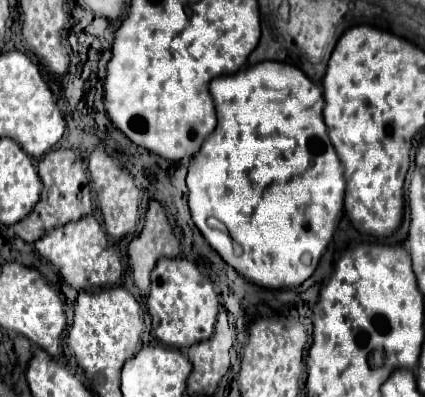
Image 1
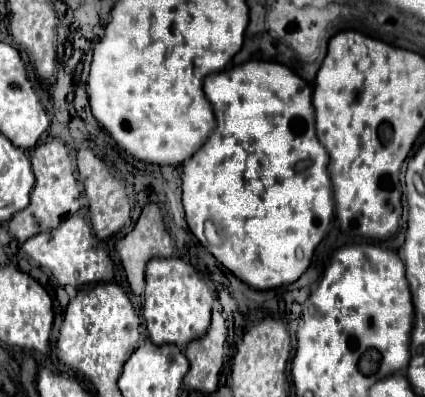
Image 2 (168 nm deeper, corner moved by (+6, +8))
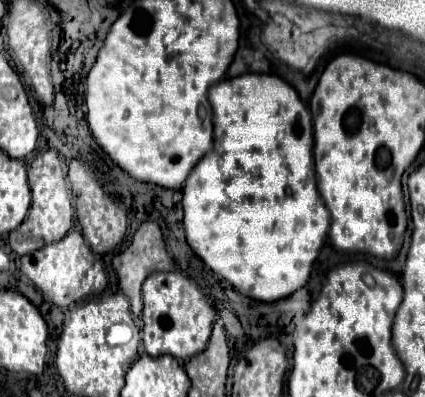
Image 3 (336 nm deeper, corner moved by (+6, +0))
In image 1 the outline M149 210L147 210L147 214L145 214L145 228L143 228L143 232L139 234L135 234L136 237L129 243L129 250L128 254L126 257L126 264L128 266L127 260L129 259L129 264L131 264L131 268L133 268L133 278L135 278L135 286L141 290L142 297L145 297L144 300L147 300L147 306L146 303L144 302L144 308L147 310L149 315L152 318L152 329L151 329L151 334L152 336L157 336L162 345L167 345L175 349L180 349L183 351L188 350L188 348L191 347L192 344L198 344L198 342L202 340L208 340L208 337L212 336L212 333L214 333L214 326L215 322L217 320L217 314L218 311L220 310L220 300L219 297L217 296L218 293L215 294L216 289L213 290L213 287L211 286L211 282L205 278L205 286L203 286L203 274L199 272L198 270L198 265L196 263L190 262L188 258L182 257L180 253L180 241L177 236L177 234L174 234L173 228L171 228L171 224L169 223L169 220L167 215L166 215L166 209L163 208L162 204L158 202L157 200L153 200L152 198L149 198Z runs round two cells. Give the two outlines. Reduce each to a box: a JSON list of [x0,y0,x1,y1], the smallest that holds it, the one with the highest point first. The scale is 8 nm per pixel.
[[126,198,181,297],[144,256,220,351]]

